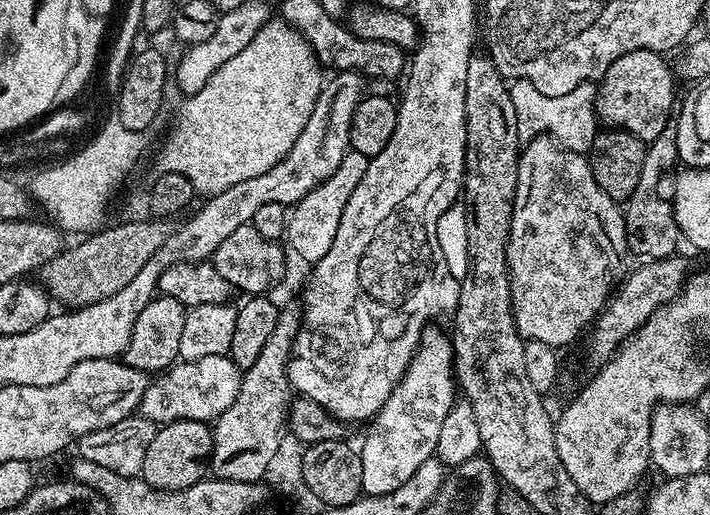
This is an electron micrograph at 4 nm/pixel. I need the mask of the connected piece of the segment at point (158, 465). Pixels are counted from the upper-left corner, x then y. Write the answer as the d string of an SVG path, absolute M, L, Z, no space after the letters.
M175 420L159 425L154 442L146 446L139 475L158 490L186 490L194 482L205 479L212 459L212 429L203 420Z

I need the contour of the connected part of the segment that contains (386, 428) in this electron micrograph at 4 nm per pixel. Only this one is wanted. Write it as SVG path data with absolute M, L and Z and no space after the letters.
M429 326L420 335L420 345L412 355L412 361L406 366L400 381L394 386L390 398L367 425L368 433L364 436L364 445L358 451L362 462L362 486L369 496L381 496L398 490L410 478L414 478L414 470L422 466L422 462L433 459L438 438L442 434L442 426L446 422L446 414L450 414L453 404L458 399L456 373L453 371L453 350L449 333L438 326Z

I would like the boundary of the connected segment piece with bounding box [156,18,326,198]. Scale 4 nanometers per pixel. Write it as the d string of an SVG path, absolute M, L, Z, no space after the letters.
M283 18L269 20L266 26L262 26L262 30L258 30L258 34L254 34L254 40L250 42L250 46L246 46L246 50L242 50L242 54L234 54L234 58L230 58L230 62L222 65L202 86L202 90L198 90L183 101L185 104L181 106L180 113L176 116L176 125L160 148L160 157L156 160L157 169L160 172L186 174L186 178L190 178L190 186L194 186L196 193L204 198L217 196L222 190L234 186L234 182L246 182L246 178L258 178L258 174L266 174L266 170L270 170L270 166L278 163L294 146L294 142L298 142L298 134L302 134L302 126L306 126L314 110L314 102L318 102L318 94L324 89L326 75L324 76L323 71L325 72L325 69L297 28L291 28Z

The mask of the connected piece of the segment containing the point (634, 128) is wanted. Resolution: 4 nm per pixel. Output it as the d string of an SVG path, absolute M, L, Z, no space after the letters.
M630 50L630 54L622 54L606 70L606 74L600 81L596 90L596 118L601 125L608 128L621 128L645 142L657 138L658 134L665 129L668 119L674 116L672 107L676 104L677 77L674 75L674 68L667 64L665 57L654 50Z

